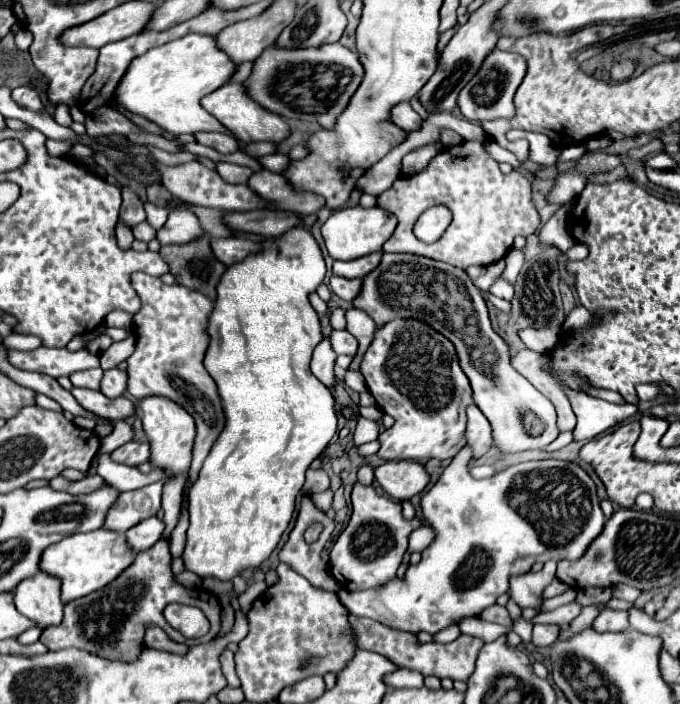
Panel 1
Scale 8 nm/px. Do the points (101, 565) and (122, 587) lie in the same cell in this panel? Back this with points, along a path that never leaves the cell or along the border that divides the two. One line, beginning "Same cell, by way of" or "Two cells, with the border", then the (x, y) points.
Two cells, with the border (65, 604), (107, 587), (114, 579), (123, 574), (128, 567), (132, 566), (137, 554)

